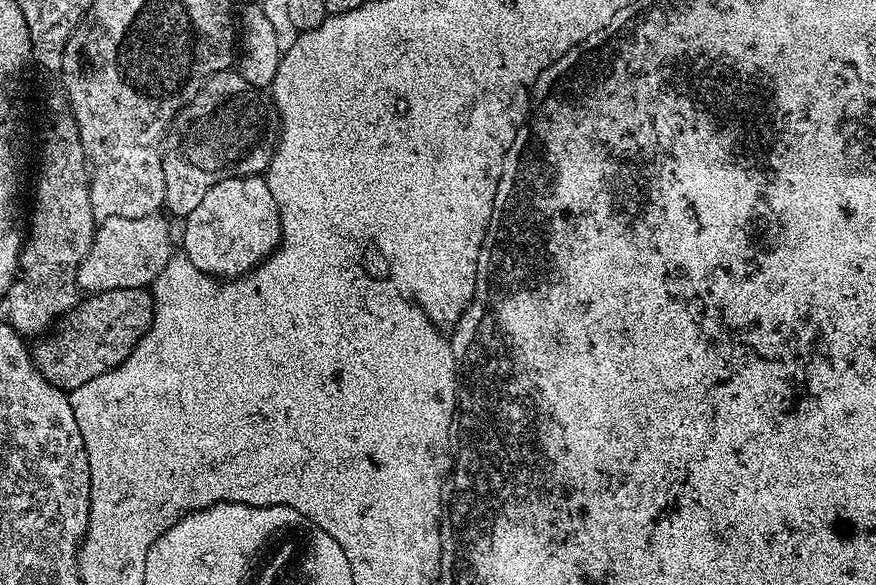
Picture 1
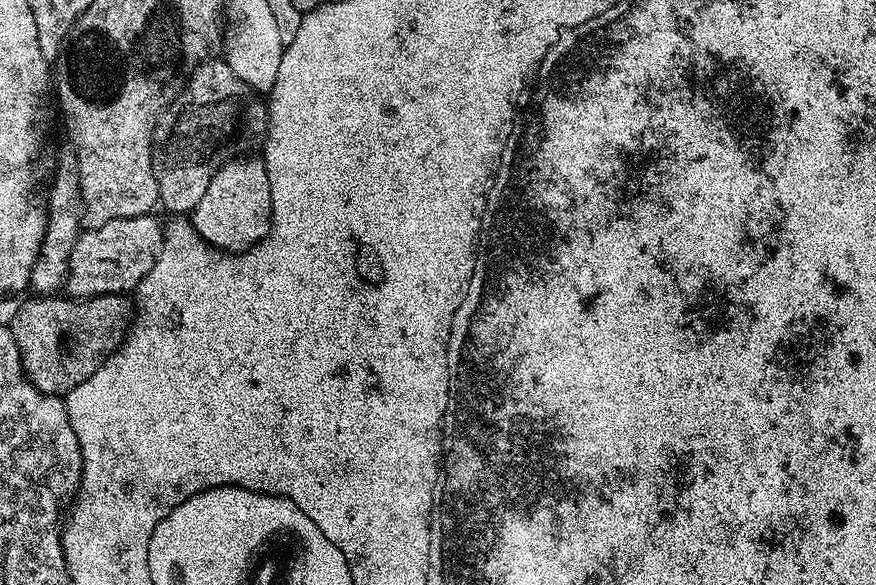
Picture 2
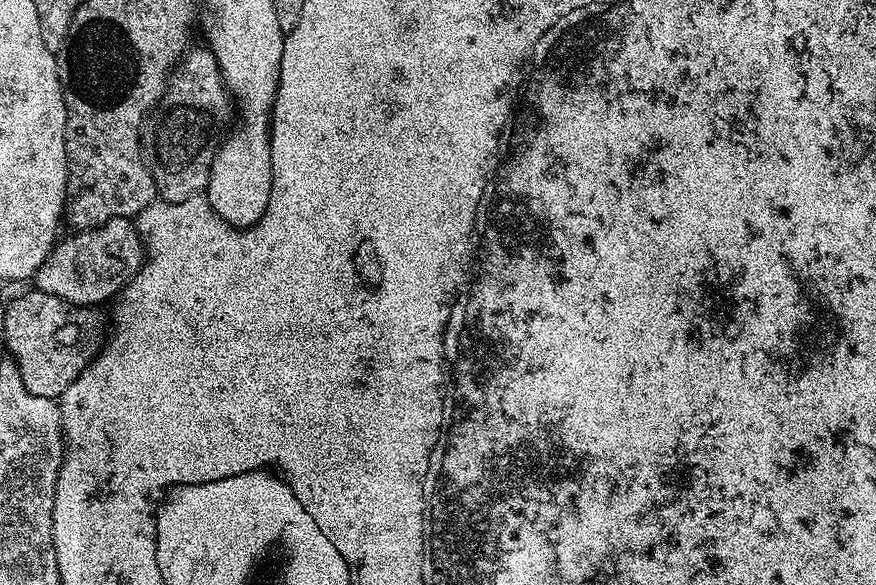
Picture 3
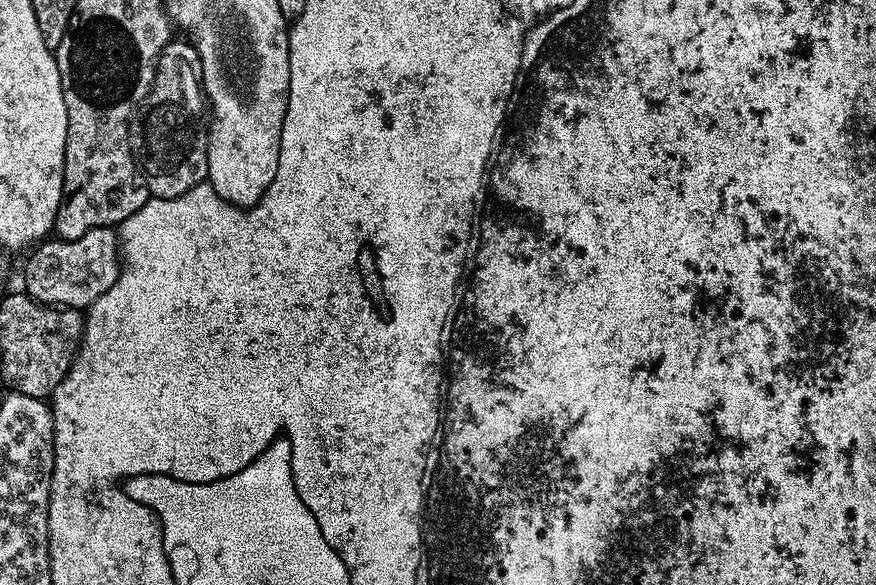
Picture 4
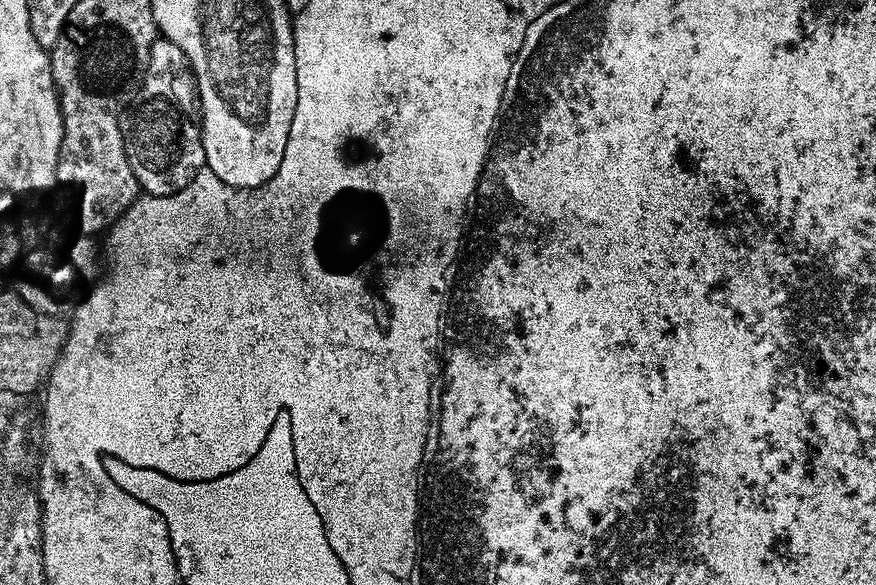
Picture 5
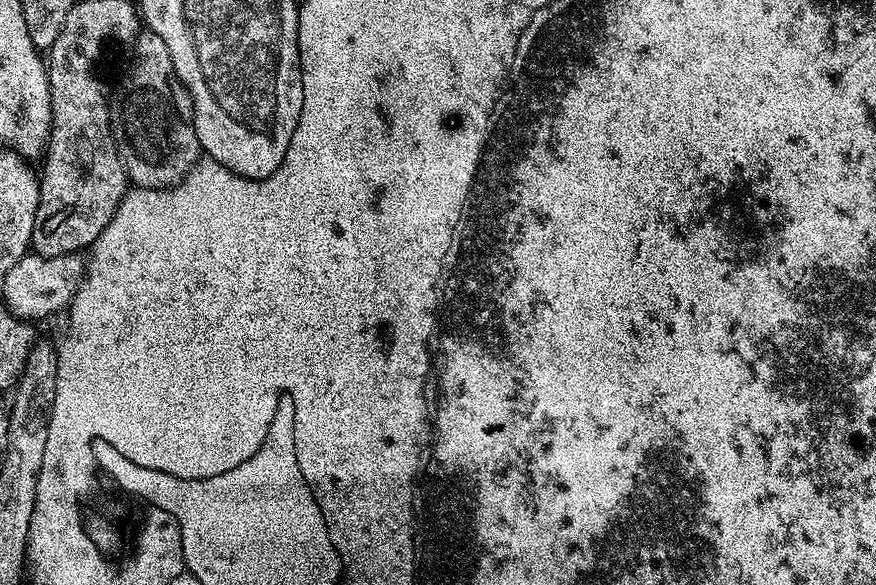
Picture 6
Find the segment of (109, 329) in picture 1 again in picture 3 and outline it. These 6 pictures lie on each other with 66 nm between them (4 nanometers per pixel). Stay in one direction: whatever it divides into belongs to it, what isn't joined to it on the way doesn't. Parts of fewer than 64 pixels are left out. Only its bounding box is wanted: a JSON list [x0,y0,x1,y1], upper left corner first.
[4,291,106,400]

